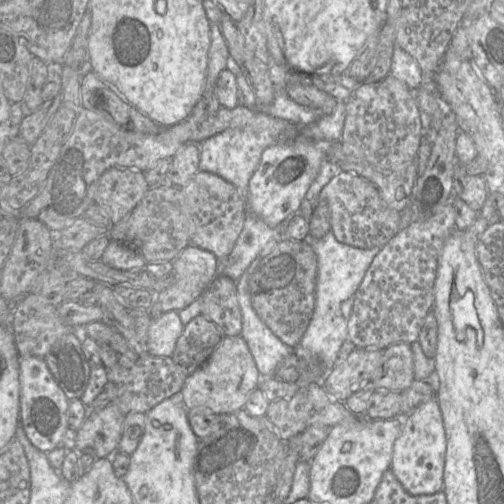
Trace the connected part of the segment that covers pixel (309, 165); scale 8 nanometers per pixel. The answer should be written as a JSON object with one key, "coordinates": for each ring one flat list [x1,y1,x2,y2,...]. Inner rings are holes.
{"coordinates":[[338,101,335,110,321,116,306,127,290,144,267,147,260,163,249,180,248,207,271,228,280,228,296,214,305,200,305,194,317,177,326,155,315,146,316,140,339,141,346,116,346,101]]}

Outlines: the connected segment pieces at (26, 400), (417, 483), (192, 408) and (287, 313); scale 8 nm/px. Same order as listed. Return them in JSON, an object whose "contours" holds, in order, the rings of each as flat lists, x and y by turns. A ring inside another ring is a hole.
{"contours":[[[20,356,20,424,30,442,42,452,49,452,58,446,68,425,69,399,55,381,43,358]],[[434,397,404,417,402,430,393,445,391,471,406,492,411,495,431,495,443,489,446,447,443,417]],[[225,336,210,357,189,375,181,389,189,412,213,411,226,414,244,408,249,394,258,386,259,371,247,343,241,336]],[[279,238,276,247,259,261,248,278,249,294,254,311,275,336,292,348,299,345,314,311,317,269,317,256,306,241]]]}

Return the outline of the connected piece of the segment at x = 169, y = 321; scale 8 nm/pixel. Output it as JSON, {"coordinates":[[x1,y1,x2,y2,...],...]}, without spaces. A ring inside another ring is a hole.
{"coordinates":[[168,311,151,322,148,328,147,348,153,356,171,357,183,332,179,311]]}

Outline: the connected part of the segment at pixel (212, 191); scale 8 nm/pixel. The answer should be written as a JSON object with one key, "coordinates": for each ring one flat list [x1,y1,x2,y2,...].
{"coordinates":[[199,170,182,187,151,187,138,205,123,220,113,224,109,233,111,240,135,248,148,263,172,261,189,245,207,250,219,259,232,251,243,229,246,215,247,205,233,184,216,174]]}

